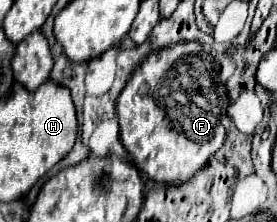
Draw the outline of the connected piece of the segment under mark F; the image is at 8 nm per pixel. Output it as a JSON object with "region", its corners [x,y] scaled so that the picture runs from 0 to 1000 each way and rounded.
{"region":[[[639,194],[545,239],[444,392],[422,446],[430,608],[487,752],[560,824],[668,824],[812,644],[827,428],[791,329],[798,293],[726,194]]]}

